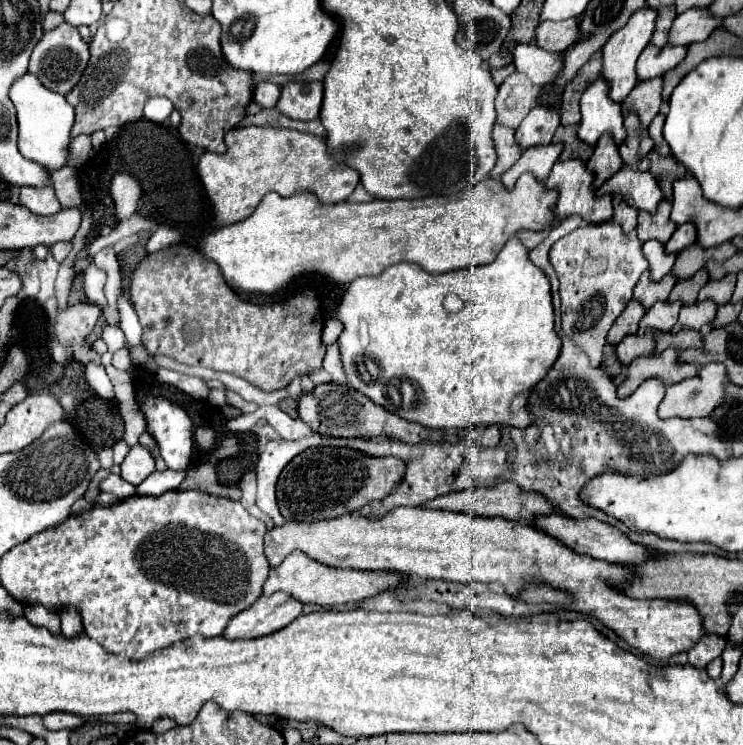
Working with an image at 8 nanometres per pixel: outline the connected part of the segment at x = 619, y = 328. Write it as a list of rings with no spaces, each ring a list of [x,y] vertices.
[[[632,299],[632,301],[626,305],[622,317],[618,317],[618,321],[614,321],[614,325],[612,325],[606,341],[608,341],[610,345],[618,345],[626,335],[636,333],[636,331],[638,331],[638,323],[640,323],[640,319],[644,317],[644,313],[646,313],[646,309],[644,309],[638,301]]]

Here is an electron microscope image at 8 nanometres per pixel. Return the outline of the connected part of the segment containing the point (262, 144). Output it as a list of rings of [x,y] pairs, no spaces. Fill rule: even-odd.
[[[236,127],[226,133],[226,147],[228,151],[224,153],[206,151],[198,161],[198,175],[210,201],[212,227],[224,227],[246,219],[254,211],[254,207],[262,201],[262,197],[270,191],[276,191],[282,197],[292,197],[296,193],[310,191],[318,197],[320,203],[332,205],[346,201],[360,181],[360,175],[352,167],[348,167],[342,159],[332,159],[326,153],[326,141],[322,137],[310,133],[300,133],[292,129],[270,129],[270,127]]]

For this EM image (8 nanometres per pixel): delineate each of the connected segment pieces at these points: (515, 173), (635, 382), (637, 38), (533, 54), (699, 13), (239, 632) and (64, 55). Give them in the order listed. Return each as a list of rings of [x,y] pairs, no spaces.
[[[550,143],[550,145],[538,145],[538,147],[526,149],[518,159],[518,163],[512,165],[512,169],[502,175],[502,185],[506,189],[512,189],[522,173],[532,173],[538,181],[544,181],[552,165],[560,157],[562,147],[564,147],[562,143]]]
[[[666,349],[658,355],[644,355],[628,365],[628,375],[618,387],[618,397],[630,395],[640,383],[648,379],[658,379],[666,385],[674,385],[688,377],[694,377],[694,373],[698,373],[698,367],[680,363],[676,349]]]
[[[648,7],[640,9],[638,13],[634,13],[630,17],[630,21],[620,29],[616,31],[608,43],[602,47],[602,79],[606,79],[606,83],[610,85],[610,99],[616,101],[616,103],[622,103],[624,97],[628,97],[628,93],[636,87],[638,79],[636,79],[636,59],[638,55],[644,51],[644,47],[650,43],[650,37],[652,37],[652,31],[654,31],[654,19],[656,19],[656,13]]]
[[[516,45],[514,51],[514,65],[516,71],[528,75],[530,81],[538,87],[552,85],[562,69],[562,55],[548,53],[536,45]]]
[[[688,9],[674,19],[674,25],[668,33],[668,45],[688,47],[696,41],[706,41],[718,25],[722,25],[722,21],[710,17],[706,9]]]
[[[274,593],[270,597],[260,597],[248,609],[234,615],[222,637],[226,639],[256,639],[270,635],[302,615],[302,603],[288,593]]]
[[[62,23],[52,31],[46,31],[44,37],[40,39],[40,43],[34,47],[34,53],[30,57],[30,73],[32,69],[36,71],[36,77],[42,81],[42,85],[46,85],[50,91],[56,91],[60,95],[66,95],[74,89],[74,85],[78,83],[80,75],[84,73],[86,65],[88,65],[88,57],[90,57],[90,49],[88,43],[80,37],[78,29],[74,25]]]

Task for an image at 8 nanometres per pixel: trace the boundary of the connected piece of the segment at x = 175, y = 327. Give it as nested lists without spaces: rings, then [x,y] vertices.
[[[174,245],[156,253],[148,253],[132,271],[130,301],[140,317],[144,329],[144,347],[150,353],[168,353],[168,357],[186,365],[234,373],[250,383],[256,383],[264,391],[280,389],[300,373],[310,373],[312,369],[322,367],[326,347],[320,341],[320,333],[324,321],[318,315],[318,299],[312,289],[304,289],[292,299],[272,305],[246,303],[236,293],[230,293],[230,287],[224,283],[218,265],[206,261],[188,245]]]

